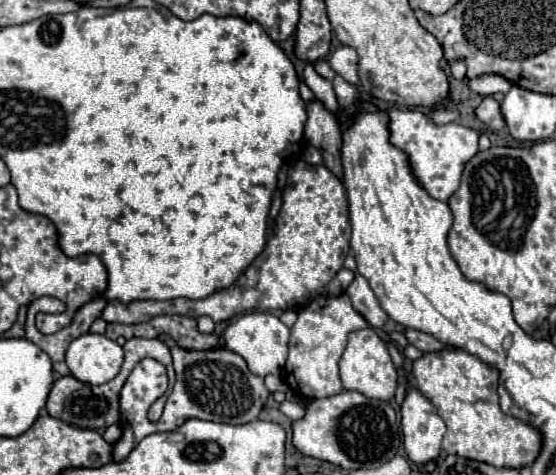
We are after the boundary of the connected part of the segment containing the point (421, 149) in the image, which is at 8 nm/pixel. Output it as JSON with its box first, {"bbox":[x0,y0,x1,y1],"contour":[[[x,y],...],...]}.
{"bbox":[385,109,479,201],"contour":[[[385,109],[389,115],[389,143],[407,153],[409,167],[417,179],[417,183],[439,201],[447,201],[451,193],[459,187],[459,177],[463,173],[463,165],[477,153],[479,133],[475,129],[463,127],[459,123],[435,125],[421,111],[401,111],[401,109]]]}

